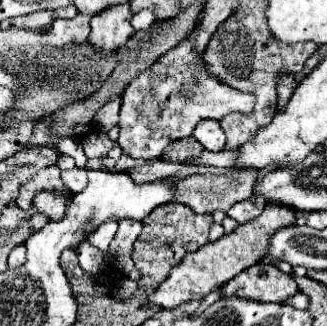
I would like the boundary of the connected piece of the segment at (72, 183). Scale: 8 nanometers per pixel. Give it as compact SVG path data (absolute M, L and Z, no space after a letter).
M74 167L72 171L62 171L62 173L60 173L60 179L62 179L62 183L64 183L70 191L74 191L74 193L84 191L84 187L86 187L86 183L88 183L86 169L80 169L80 167Z

